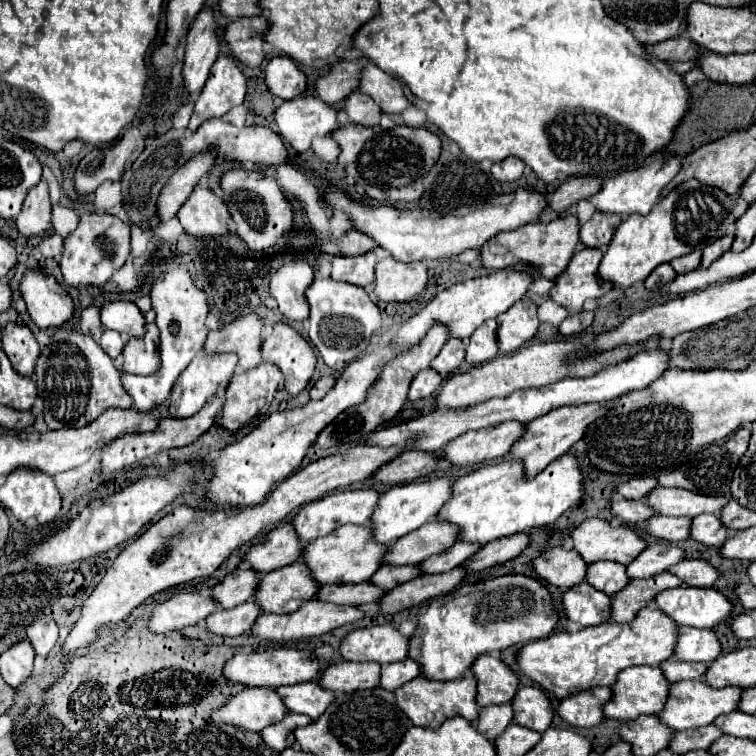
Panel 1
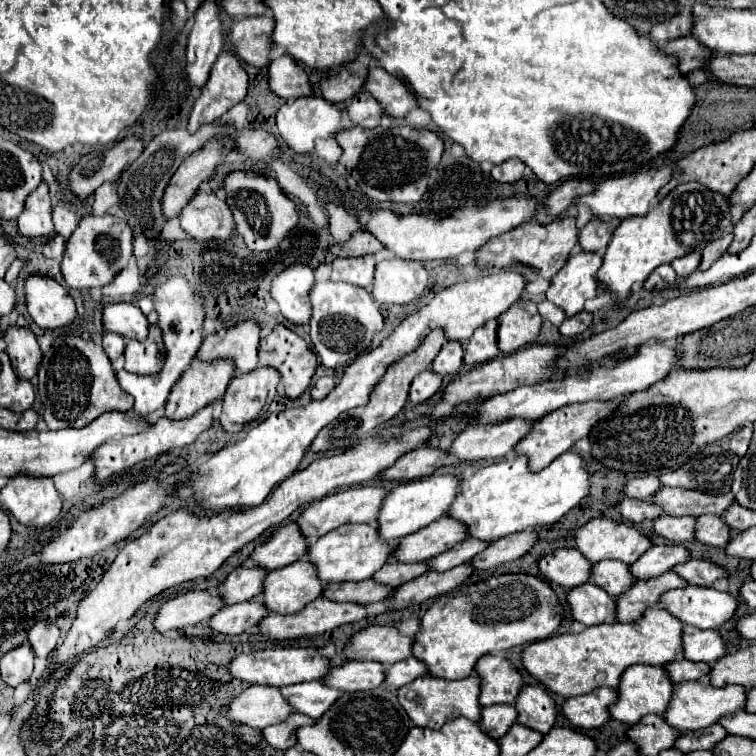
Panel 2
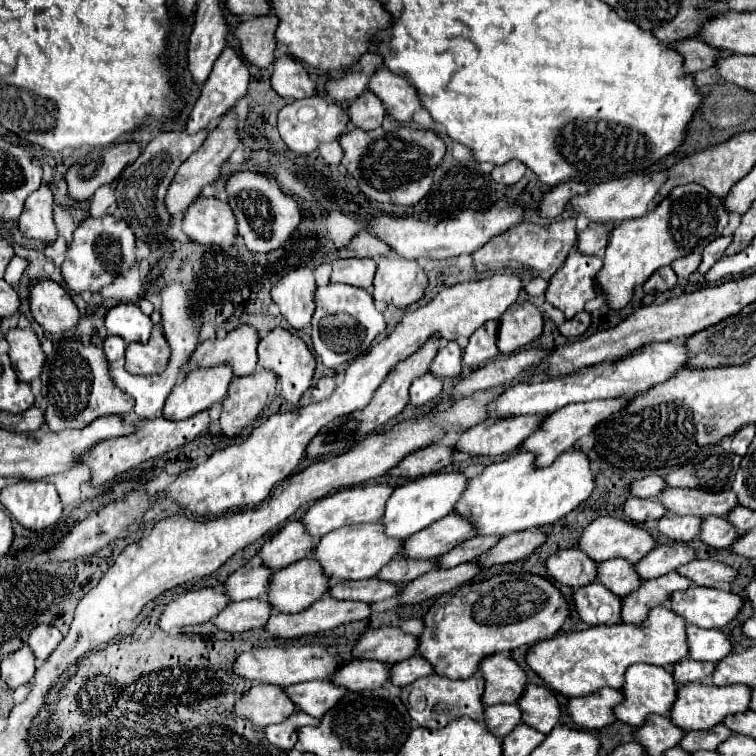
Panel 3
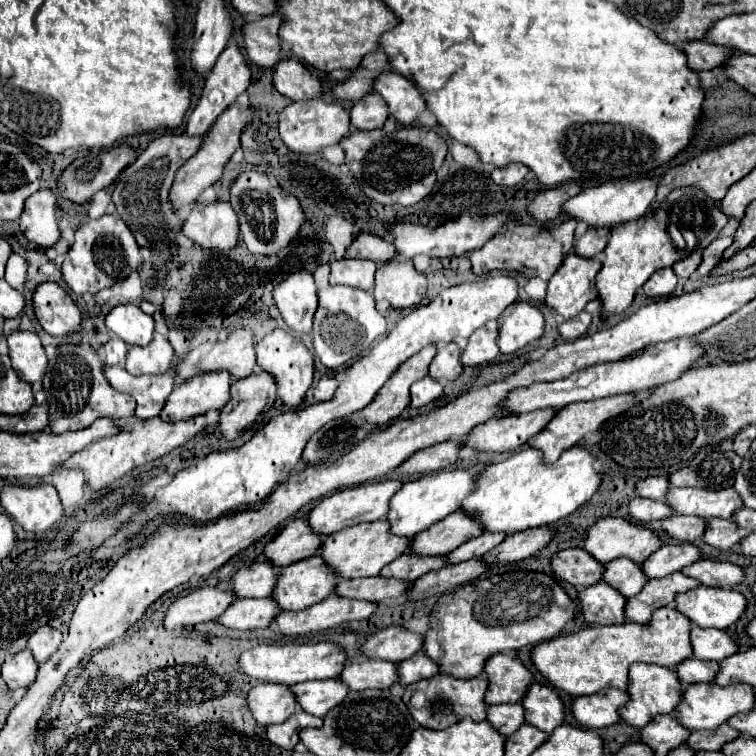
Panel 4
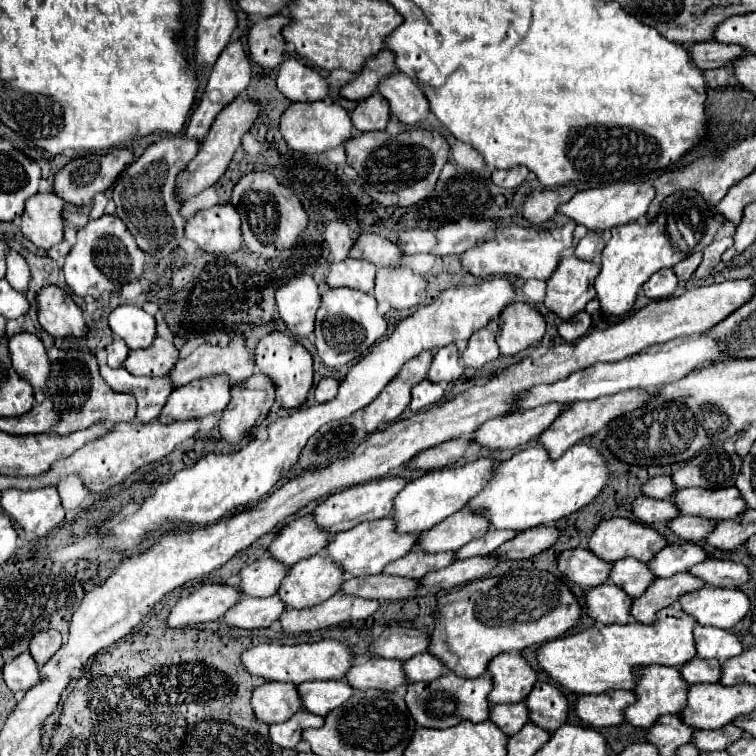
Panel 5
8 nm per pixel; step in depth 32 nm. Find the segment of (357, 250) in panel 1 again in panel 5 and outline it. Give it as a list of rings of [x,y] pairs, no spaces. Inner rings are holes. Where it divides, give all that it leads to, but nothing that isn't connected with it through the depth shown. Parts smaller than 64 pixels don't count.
[[[362,234],[354,246],[350,248],[348,258],[362,258],[376,266],[392,266],[398,264],[402,252],[394,242],[378,236],[378,234]]]

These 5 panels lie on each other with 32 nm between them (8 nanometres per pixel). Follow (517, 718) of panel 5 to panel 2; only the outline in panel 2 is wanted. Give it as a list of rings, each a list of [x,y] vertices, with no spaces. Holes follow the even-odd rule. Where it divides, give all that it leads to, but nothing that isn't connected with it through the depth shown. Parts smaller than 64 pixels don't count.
[[[498,704],[482,708],[480,718],[480,730],[492,738],[500,738],[506,734],[506,730],[516,722],[516,708],[512,704]]]

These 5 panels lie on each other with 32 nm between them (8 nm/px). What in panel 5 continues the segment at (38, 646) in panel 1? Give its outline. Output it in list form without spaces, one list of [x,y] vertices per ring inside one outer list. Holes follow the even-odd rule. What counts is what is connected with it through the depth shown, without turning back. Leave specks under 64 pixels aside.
[[[42,630],[30,640],[30,654],[36,660],[36,664],[46,664],[54,652],[60,648],[62,636],[58,630]]]

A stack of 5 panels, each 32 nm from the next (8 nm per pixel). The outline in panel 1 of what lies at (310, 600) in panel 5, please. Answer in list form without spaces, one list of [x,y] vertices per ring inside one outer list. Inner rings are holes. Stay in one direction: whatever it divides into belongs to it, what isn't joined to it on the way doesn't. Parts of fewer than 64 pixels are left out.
[[[294,562],[280,570],[262,574],[252,600],[266,614],[288,614],[300,608],[300,604],[316,596],[318,584],[312,584],[312,576],[304,572],[304,564]]]

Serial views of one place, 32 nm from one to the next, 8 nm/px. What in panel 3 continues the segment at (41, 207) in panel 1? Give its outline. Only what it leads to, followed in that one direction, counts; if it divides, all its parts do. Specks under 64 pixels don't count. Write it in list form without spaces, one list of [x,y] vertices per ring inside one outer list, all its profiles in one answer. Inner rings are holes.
[[[46,184],[28,196],[28,204],[18,218],[18,228],[26,238],[34,238],[44,244],[54,242],[58,232],[52,220],[52,200],[54,196]]]

